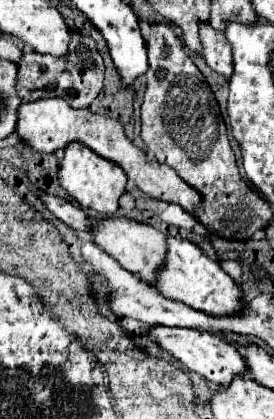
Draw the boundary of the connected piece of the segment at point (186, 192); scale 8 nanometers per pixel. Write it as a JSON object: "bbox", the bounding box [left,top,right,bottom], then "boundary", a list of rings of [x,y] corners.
{"bbox":[16,97,202,215],"boundary":[[[52,97],[52,99],[20,103],[16,133],[22,137],[22,143],[26,147],[30,147],[32,151],[38,151],[38,153],[54,153],[56,149],[64,149],[72,141],[80,141],[80,143],[88,145],[90,149],[94,149],[98,155],[118,163],[126,171],[128,179],[146,195],[160,199],[160,201],[176,203],[190,215],[194,215],[194,211],[202,205],[202,195],[198,191],[194,191],[188,183],[184,183],[172,167],[156,163],[156,161],[148,165],[144,151],[140,151],[136,145],[132,145],[126,139],[124,129],[118,119],[96,115],[88,109],[72,109],[66,101]]]}

